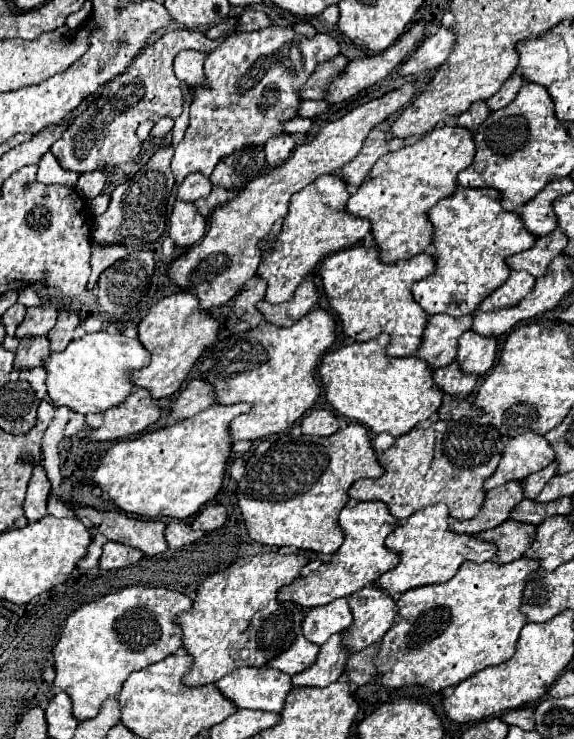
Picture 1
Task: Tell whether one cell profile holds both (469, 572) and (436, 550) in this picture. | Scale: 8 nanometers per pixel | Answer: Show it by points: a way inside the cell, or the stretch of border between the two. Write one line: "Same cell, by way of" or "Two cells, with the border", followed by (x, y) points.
Two cells, with the border (396, 601), (410, 589), (430, 586), (431, 584), (442, 584), (447, 580), (451, 580), (465, 562), (471, 561), (482, 564), (494, 561)

